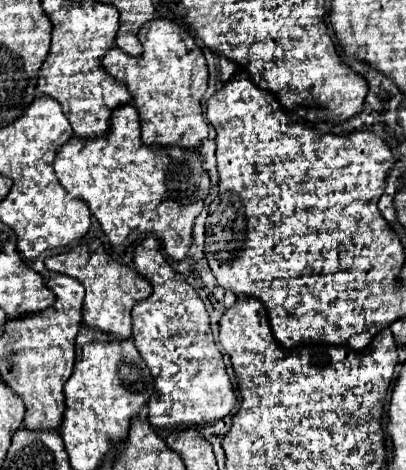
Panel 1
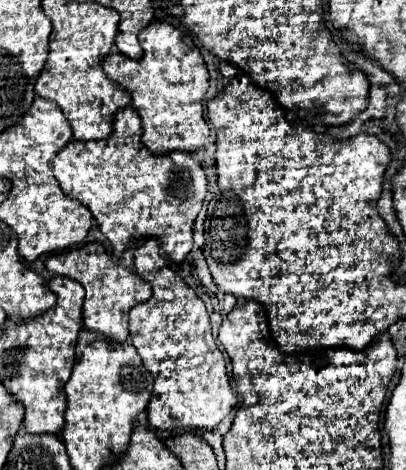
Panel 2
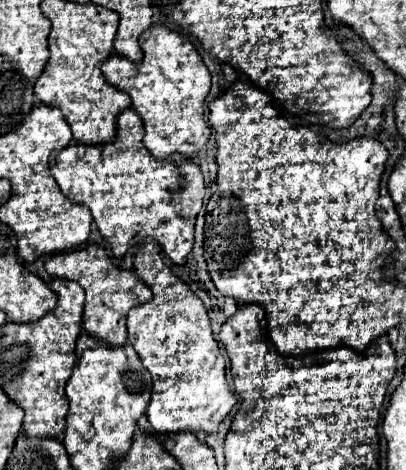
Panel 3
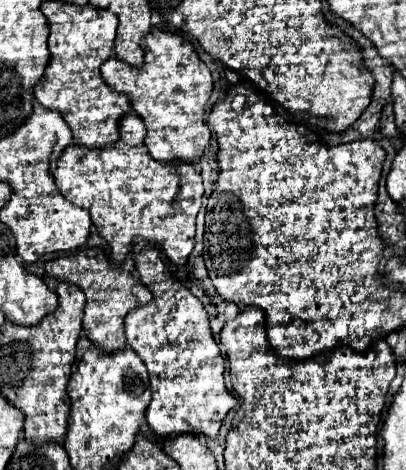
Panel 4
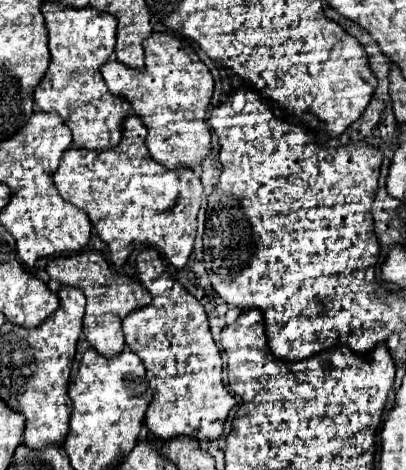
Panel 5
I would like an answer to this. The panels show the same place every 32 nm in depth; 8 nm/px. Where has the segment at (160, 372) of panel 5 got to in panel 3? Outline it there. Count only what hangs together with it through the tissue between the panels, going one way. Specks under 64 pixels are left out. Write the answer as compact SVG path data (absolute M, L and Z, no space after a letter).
M146 244L140 248L134 256L134 270L140 276L144 284L152 290L152 300L136 306L128 312L126 328L128 328L128 342L138 352L142 364L152 376L152 400L148 404L146 416L152 424L154 432L158 434L170 434L170 432L206 432L216 434L220 428L220 422L228 416L228 412L236 406L236 396L230 392L226 384L226 372L224 372L224 358L220 354L220 346L216 344L208 312L202 304L202 300L180 280L172 274L168 264L164 262L164 254L156 244Z

